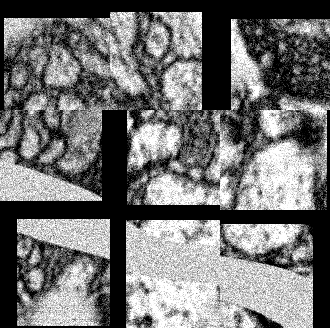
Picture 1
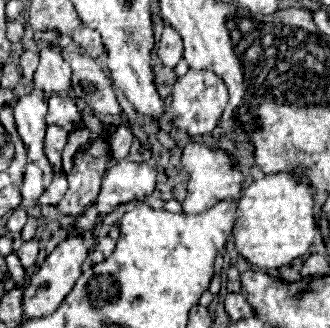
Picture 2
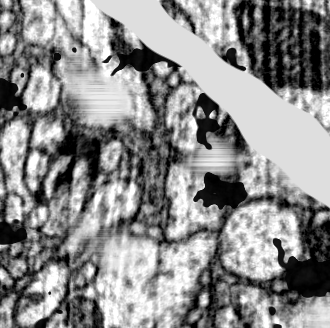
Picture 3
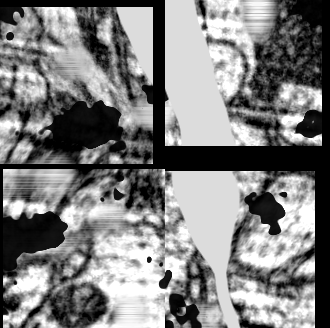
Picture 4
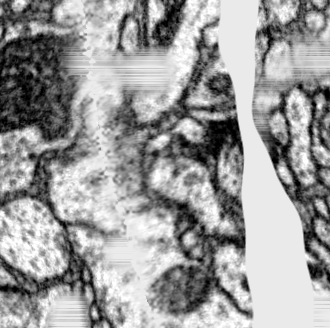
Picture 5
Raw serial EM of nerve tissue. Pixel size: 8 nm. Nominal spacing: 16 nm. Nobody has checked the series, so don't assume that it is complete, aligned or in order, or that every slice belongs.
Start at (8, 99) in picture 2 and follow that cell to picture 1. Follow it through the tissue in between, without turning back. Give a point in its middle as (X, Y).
(10, 100)

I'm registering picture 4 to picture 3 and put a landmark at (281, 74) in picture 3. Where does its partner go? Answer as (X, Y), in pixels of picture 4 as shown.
(284, 67)

